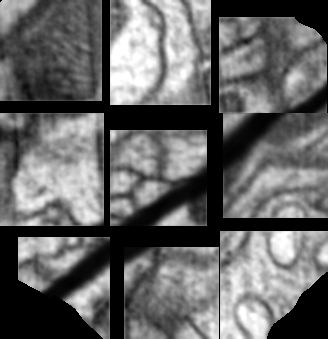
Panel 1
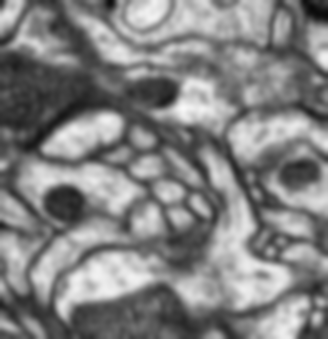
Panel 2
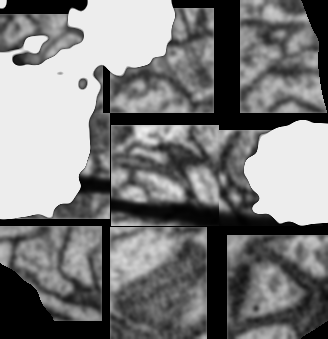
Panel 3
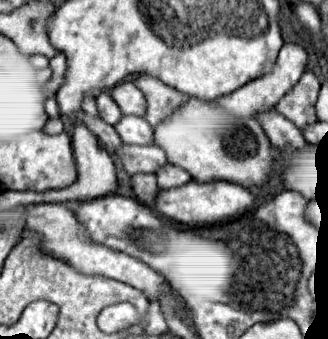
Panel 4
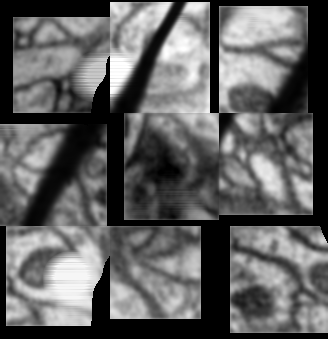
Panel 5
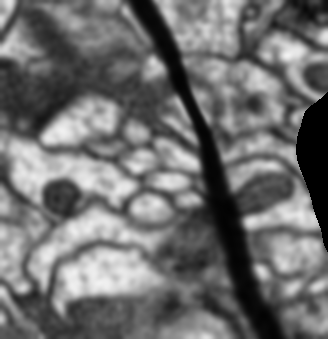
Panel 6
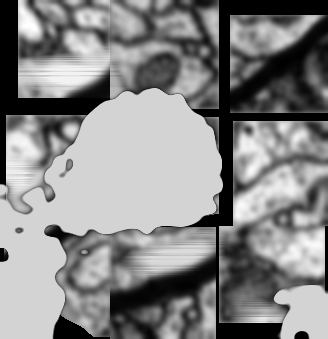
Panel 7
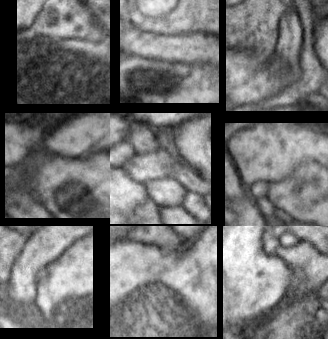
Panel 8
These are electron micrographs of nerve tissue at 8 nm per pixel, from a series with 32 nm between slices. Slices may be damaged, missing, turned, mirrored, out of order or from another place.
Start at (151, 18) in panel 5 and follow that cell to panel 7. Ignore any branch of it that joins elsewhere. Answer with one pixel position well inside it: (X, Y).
(249, 294)

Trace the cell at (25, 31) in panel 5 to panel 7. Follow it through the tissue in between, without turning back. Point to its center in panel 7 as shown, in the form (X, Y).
(165, 0)

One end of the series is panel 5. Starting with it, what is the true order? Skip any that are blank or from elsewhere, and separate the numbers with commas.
5, 7, 6, 3, 2, 1, 8, 4

